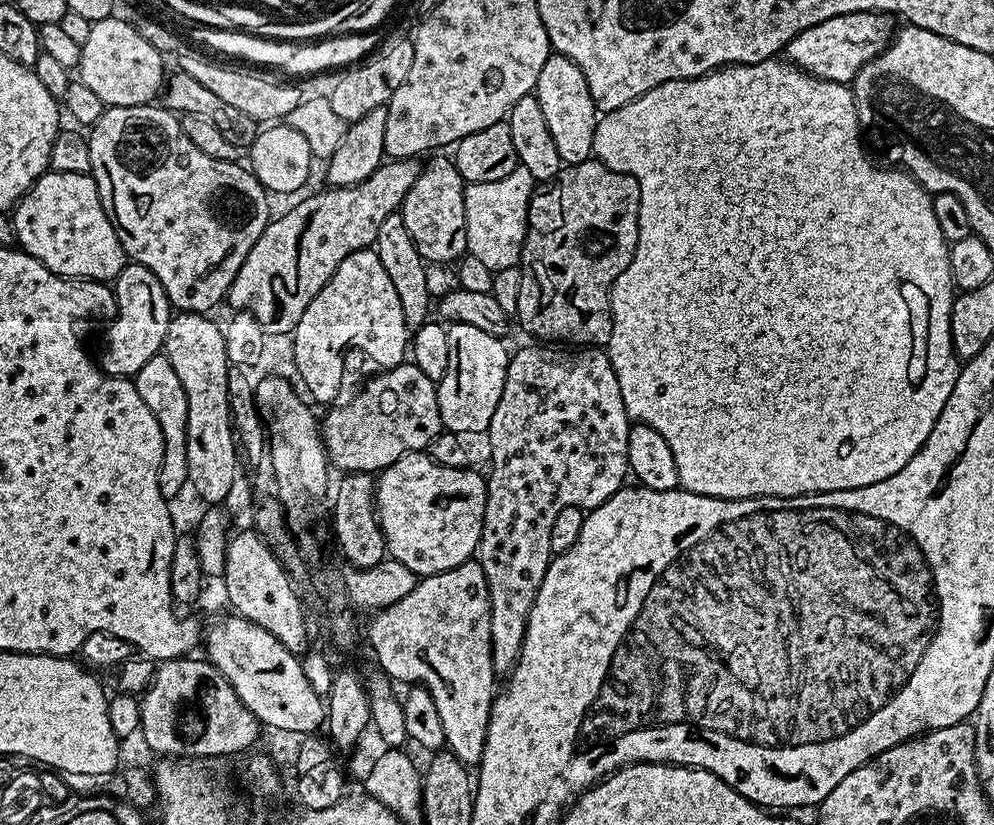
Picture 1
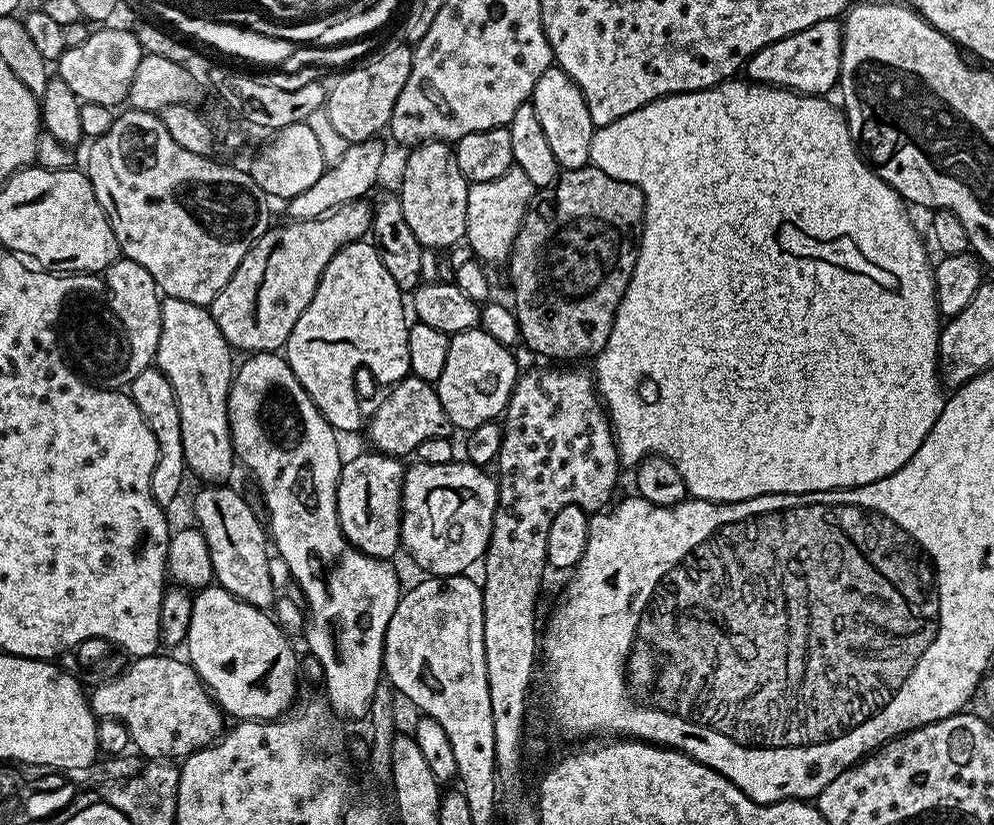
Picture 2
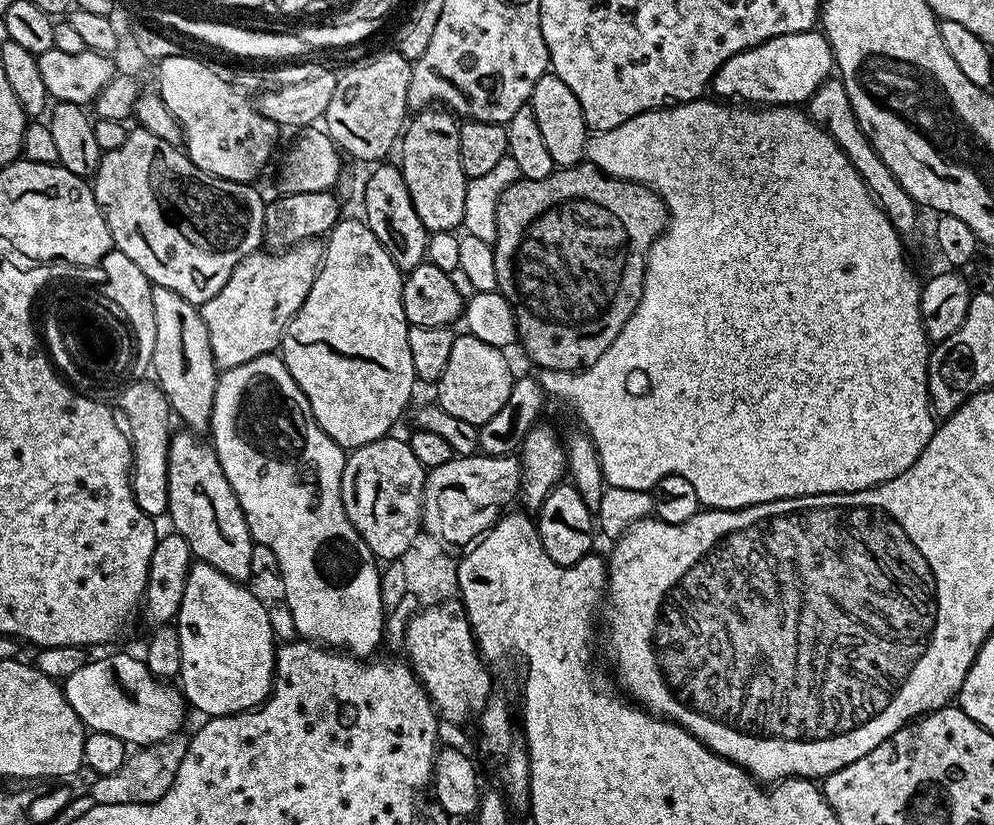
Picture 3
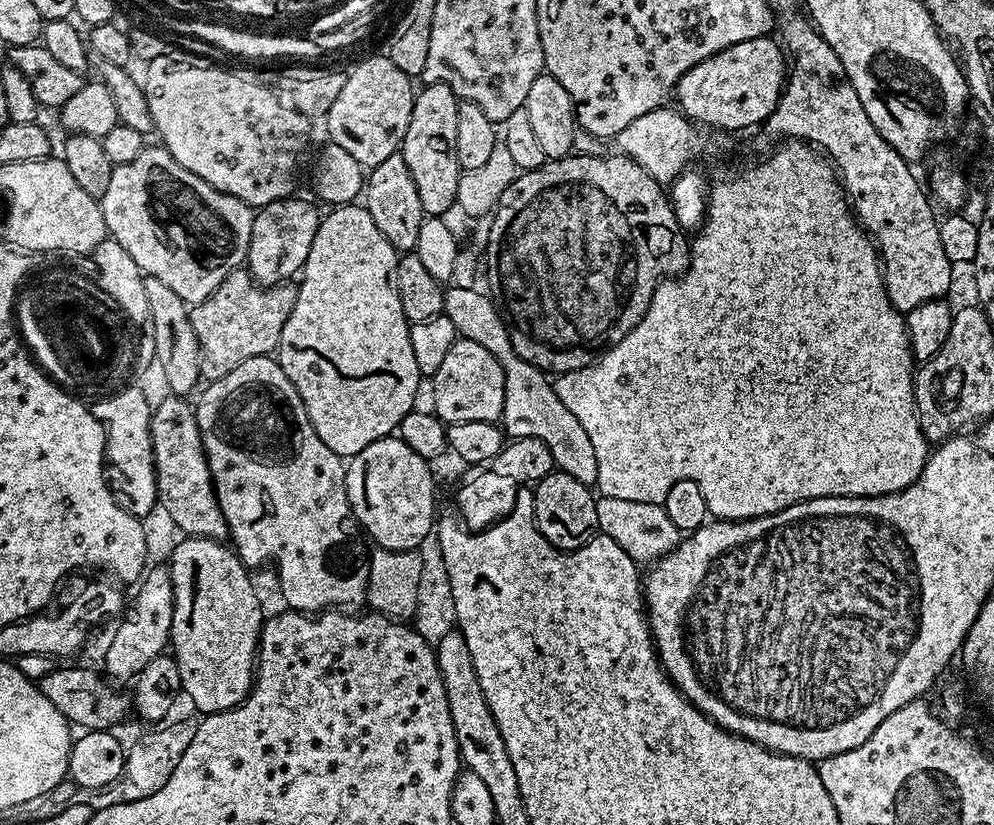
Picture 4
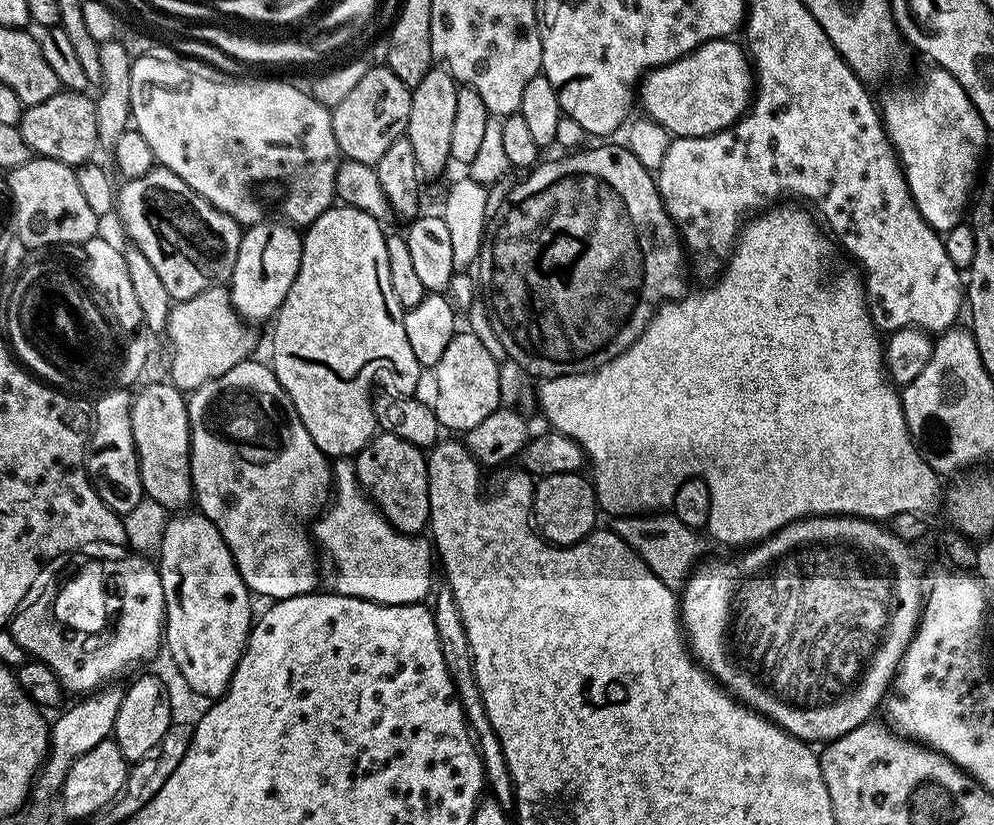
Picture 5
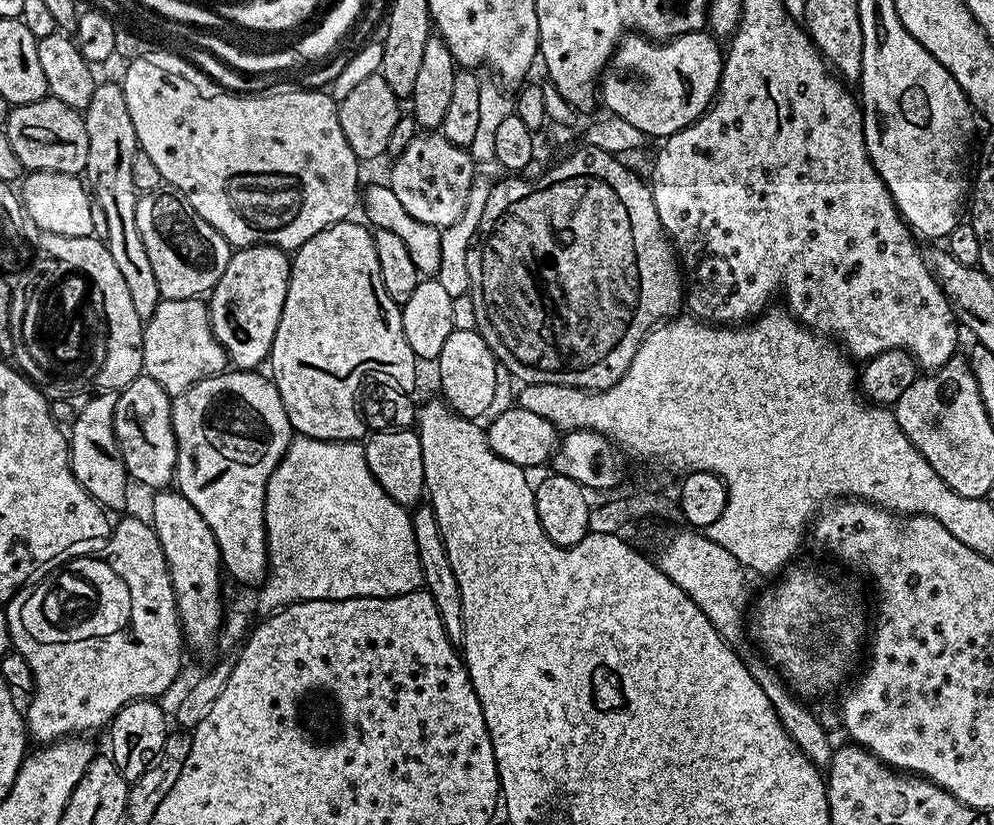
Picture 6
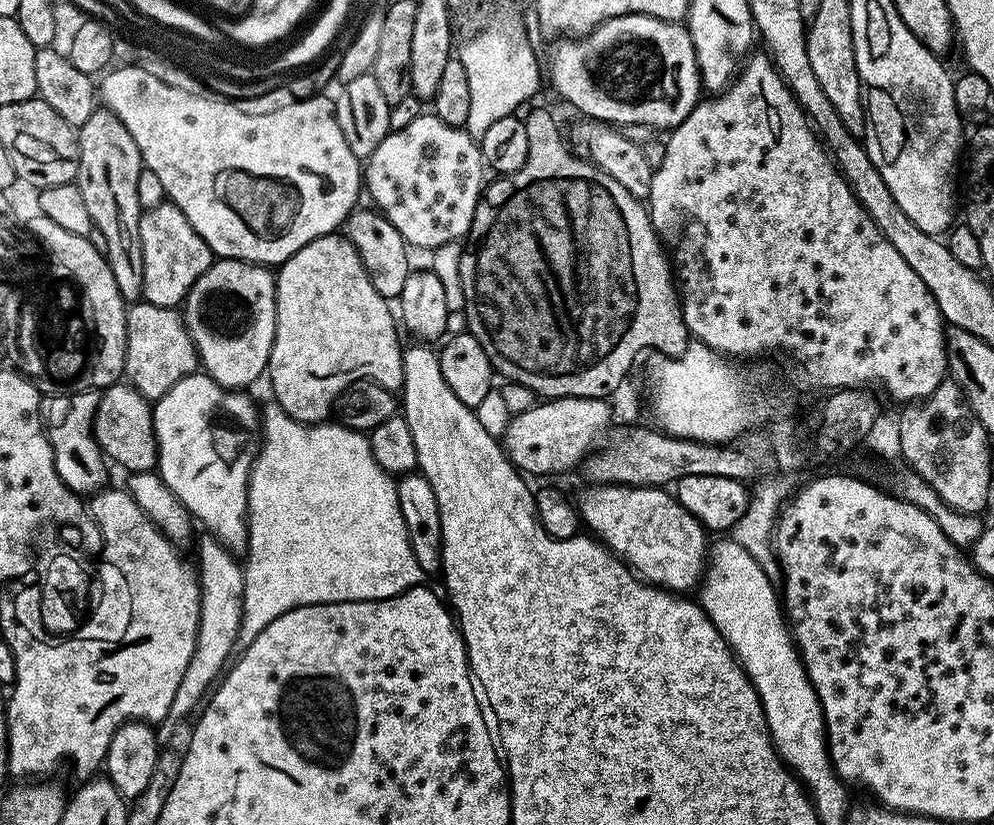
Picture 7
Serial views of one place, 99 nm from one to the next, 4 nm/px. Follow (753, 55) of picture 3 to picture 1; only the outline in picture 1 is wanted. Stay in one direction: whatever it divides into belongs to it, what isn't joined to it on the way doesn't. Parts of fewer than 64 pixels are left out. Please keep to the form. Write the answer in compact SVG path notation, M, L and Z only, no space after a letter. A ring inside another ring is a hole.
M855 12L838 14L838 18L826 18L818 26L802 30L788 43L786 56L791 63L811 76L830 82L851 85L866 62L884 51L894 35L893 17L887 12Z

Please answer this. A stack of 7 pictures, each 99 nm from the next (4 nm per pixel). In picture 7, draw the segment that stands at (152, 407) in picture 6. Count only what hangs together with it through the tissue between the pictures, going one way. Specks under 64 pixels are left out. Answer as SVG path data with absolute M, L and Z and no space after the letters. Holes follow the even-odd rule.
M121 382L103 389L95 412L95 438L105 457L122 465L127 473L153 471L159 463L159 444L153 430L151 403L131 383Z

